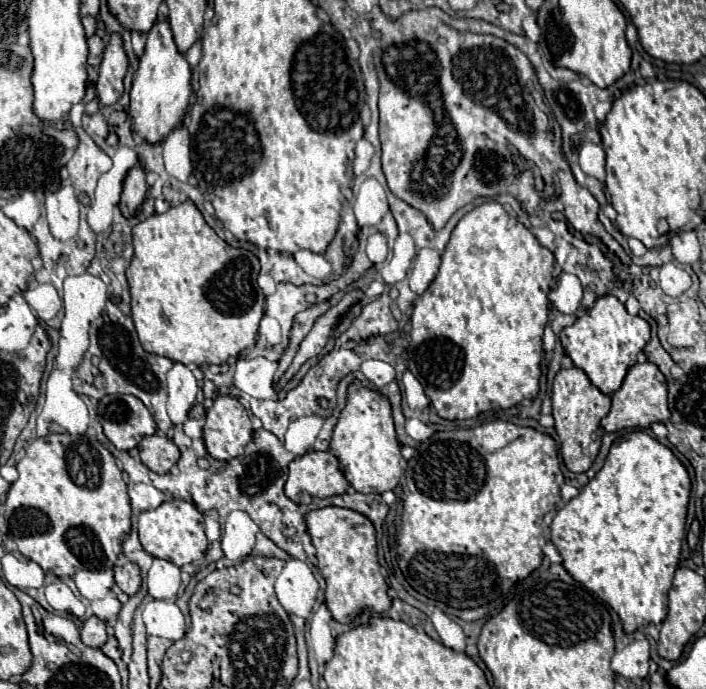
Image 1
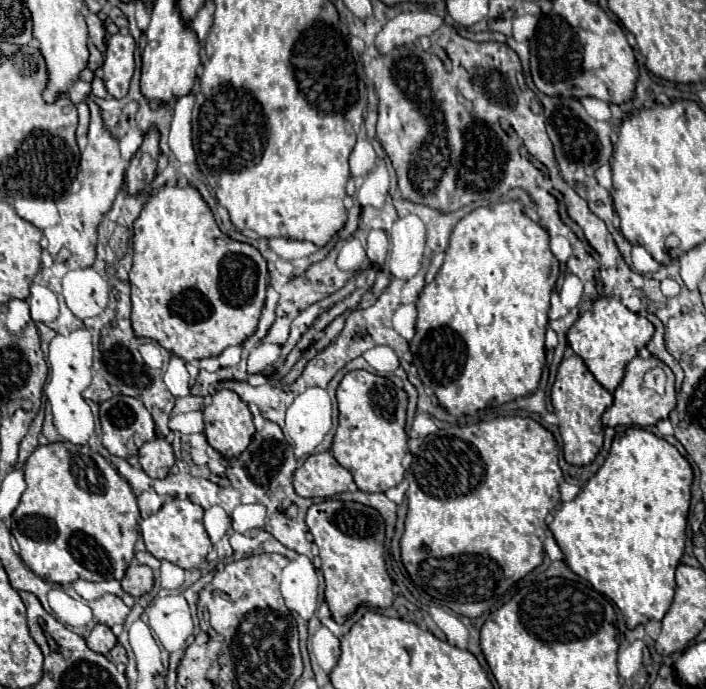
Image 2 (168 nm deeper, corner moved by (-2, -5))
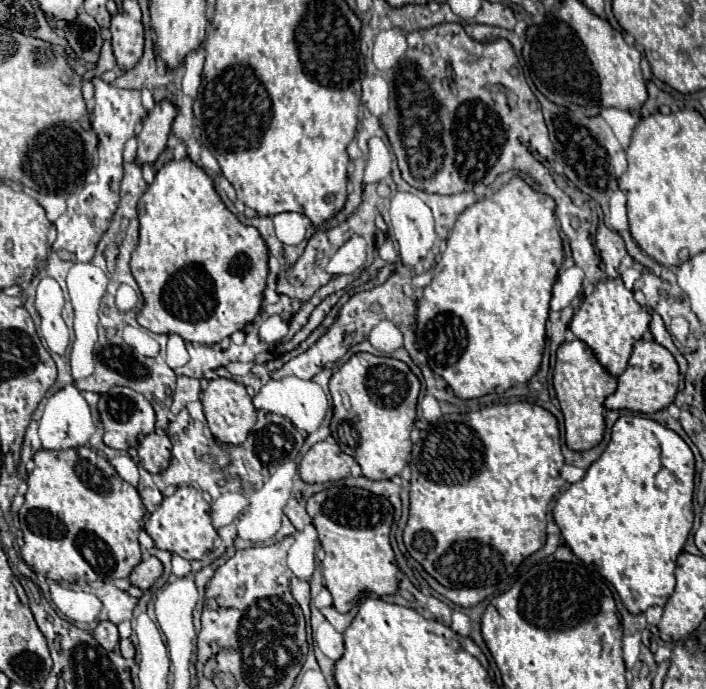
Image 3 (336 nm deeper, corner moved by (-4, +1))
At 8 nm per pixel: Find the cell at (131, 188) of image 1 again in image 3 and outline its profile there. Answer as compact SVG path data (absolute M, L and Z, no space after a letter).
M170 100L156 102L154 110L144 118L142 128L138 132L138 162L140 164L152 164L158 154L166 148L166 140L172 128L172 122L178 114L178 106L174 106Z

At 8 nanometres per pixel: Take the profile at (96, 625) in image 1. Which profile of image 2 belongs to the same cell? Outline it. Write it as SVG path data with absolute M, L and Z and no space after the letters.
M96 624L96 626L90 630L90 634L88 634L88 638L86 638L86 644L88 644L90 650L108 656L108 652L110 652L112 646L116 644L116 636L112 634L112 630L110 630L108 626Z

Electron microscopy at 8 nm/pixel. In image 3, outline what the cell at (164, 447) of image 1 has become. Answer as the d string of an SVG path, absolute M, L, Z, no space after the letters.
M152 432L140 440L138 458L150 474L164 472L172 458L172 444L164 432Z

